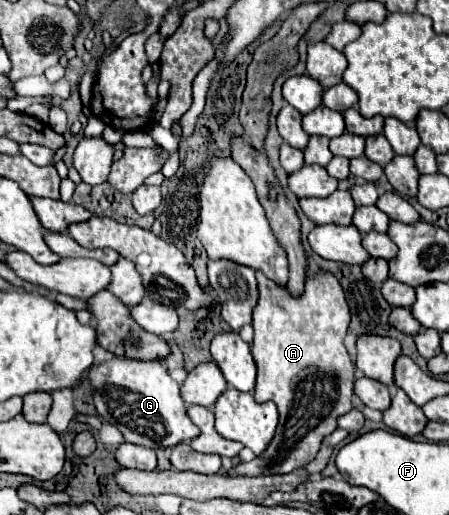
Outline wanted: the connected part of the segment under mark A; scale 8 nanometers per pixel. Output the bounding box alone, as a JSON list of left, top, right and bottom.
[224,270,354,476]

